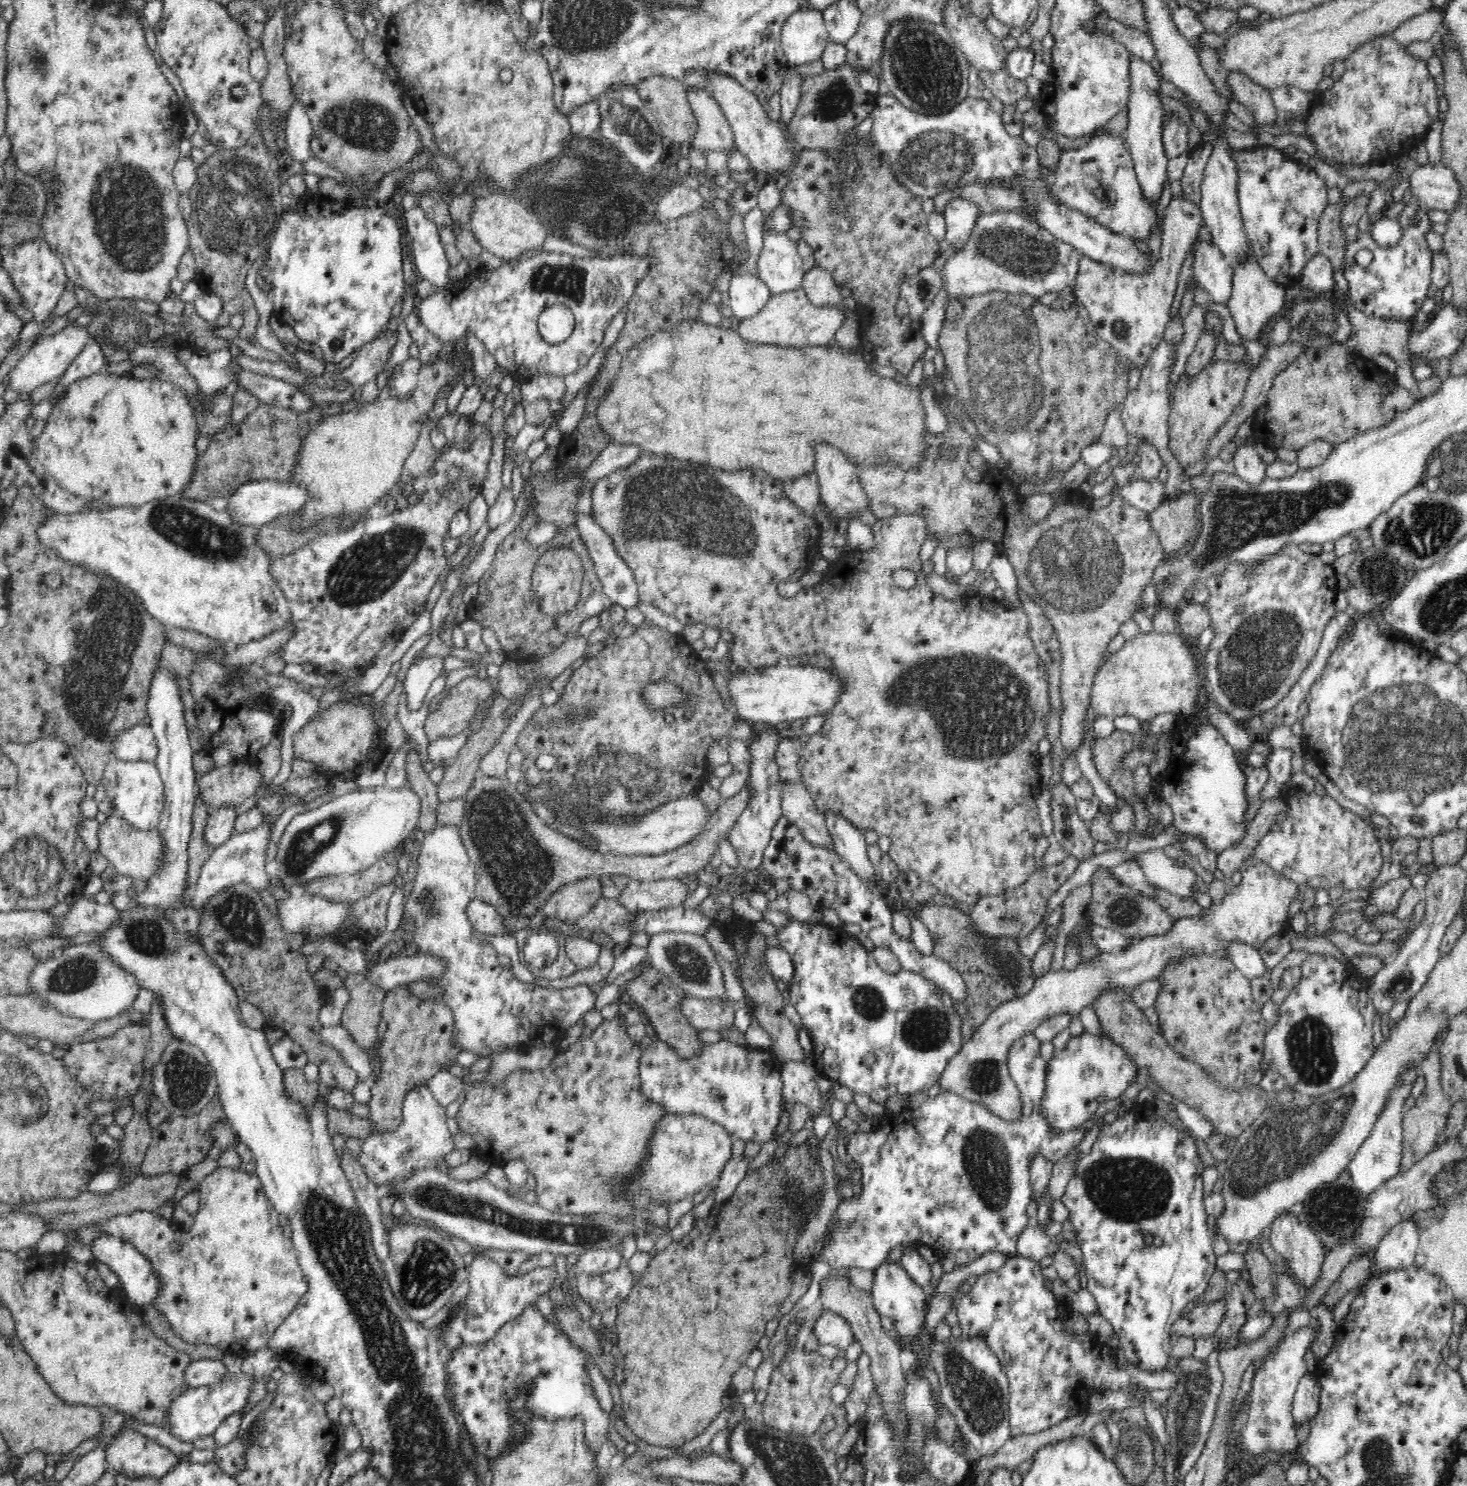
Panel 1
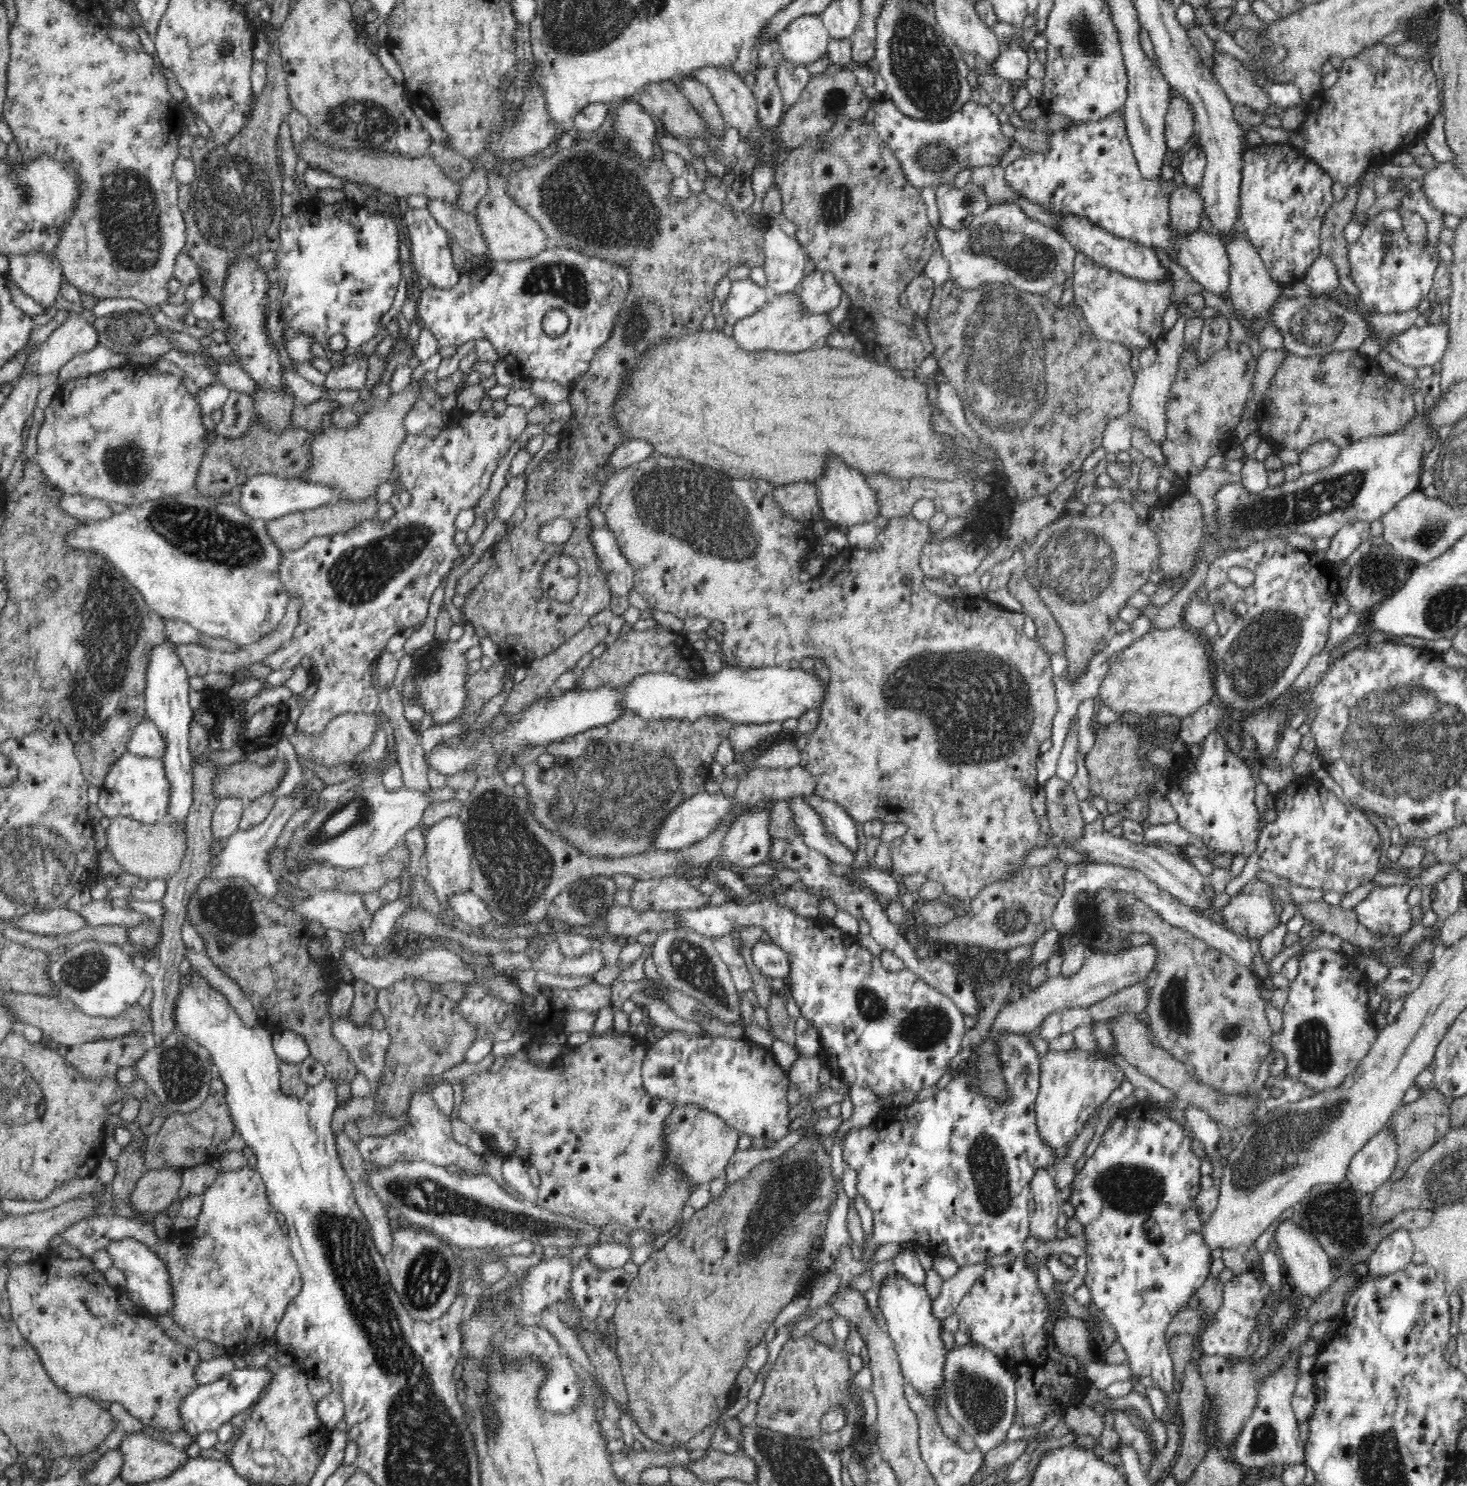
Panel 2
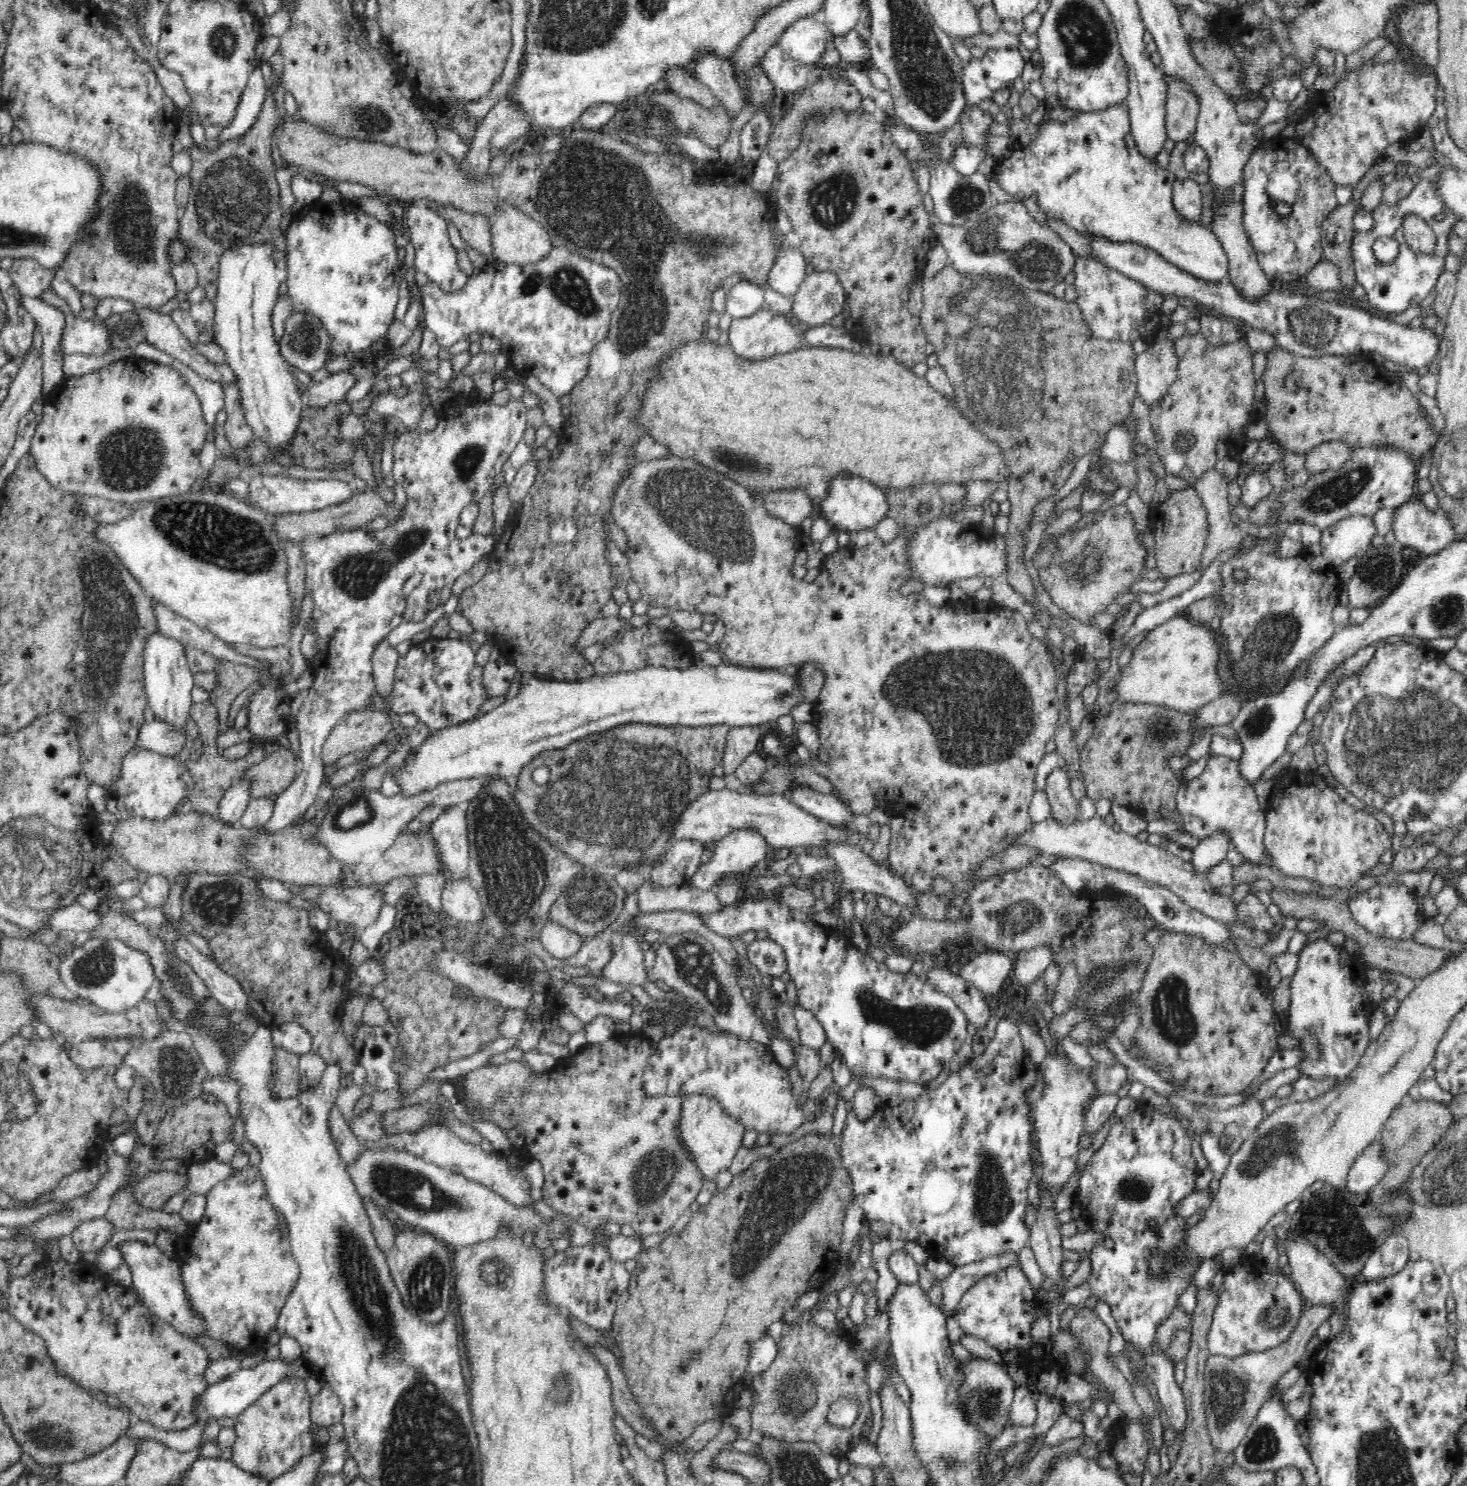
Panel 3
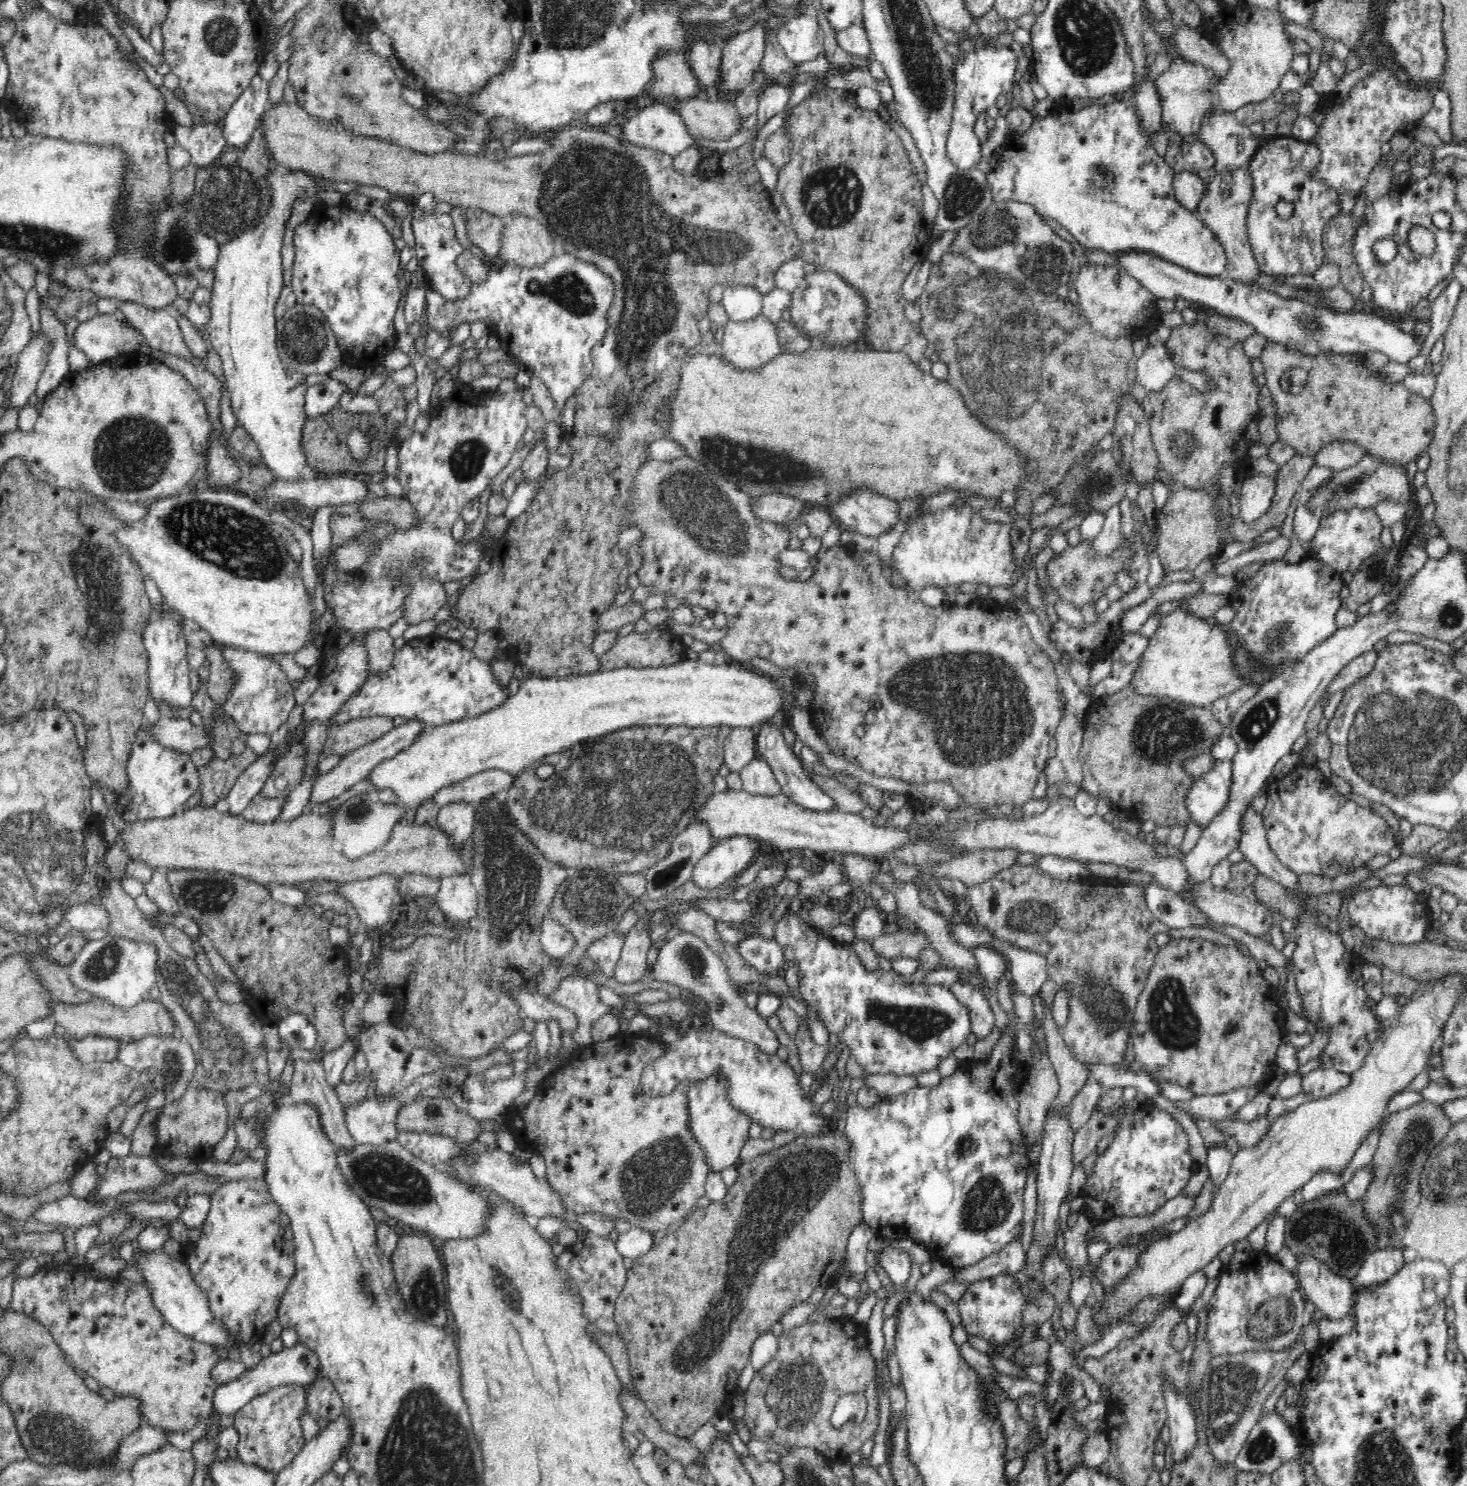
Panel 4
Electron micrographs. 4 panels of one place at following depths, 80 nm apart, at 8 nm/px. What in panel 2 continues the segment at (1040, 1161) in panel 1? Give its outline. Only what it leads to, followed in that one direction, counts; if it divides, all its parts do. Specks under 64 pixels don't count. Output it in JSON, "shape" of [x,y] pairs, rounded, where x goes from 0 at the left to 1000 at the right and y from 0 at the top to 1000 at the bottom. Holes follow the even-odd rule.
{"shape":[[[709,786],[702,795],[706,815],[701,821],[701,831],[710,835],[720,834],[720,820],[723,817],[722,803],[715,786]]]}

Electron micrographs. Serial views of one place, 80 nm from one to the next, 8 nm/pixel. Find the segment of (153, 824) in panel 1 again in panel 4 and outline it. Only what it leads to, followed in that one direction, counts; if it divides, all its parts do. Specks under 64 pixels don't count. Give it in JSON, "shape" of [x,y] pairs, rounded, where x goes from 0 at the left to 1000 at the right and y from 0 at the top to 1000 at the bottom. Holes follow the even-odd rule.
{"shape":[[[98,489],[93,493],[87,514],[88,530],[85,532],[85,535],[82,535],[78,538],[80,548],[86,554],[118,550],[125,544],[125,541],[136,530],[134,516],[130,507],[106,501],[101,494],[101,489]]]}

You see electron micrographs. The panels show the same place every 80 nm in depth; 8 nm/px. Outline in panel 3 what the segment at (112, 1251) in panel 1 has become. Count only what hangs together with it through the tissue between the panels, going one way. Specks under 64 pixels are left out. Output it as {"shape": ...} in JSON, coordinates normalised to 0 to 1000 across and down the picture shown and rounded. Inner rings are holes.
{"shape":[[[87,834],[80,838],[85,850],[89,853],[90,866],[93,867],[94,873],[110,889],[116,891],[121,897],[132,900],[133,898],[142,898],[141,890],[138,884],[131,878],[127,870],[126,857],[119,847],[116,847],[106,838],[101,836]]]}

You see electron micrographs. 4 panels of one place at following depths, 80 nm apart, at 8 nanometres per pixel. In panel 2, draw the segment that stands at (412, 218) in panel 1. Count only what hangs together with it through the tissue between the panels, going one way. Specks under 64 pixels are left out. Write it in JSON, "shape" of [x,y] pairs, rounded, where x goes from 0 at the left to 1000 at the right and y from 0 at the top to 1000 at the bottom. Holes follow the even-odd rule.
{"shape":[[[274,139],[273,147],[276,155],[278,155],[278,159],[279,159],[279,178],[283,186],[290,187],[293,191],[300,194],[311,192],[314,185],[309,177],[305,156],[299,151],[299,149],[293,145],[291,140],[280,141]]]}

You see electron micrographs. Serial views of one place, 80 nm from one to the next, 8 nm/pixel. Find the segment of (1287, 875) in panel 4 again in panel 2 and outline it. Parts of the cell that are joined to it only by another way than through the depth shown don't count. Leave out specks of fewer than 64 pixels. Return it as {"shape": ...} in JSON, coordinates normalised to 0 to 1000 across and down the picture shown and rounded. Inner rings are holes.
{"shape":[[[829,491],[818,499],[818,508],[814,511],[813,519],[809,523],[803,524],[808,536],[798,536],[802,554],[819,565],[824,572],[832,574],[845,574],[848,577],[854,575],[858,569],[860,557],[855,542],[855,530],[851,513],[841,506],[835,493]]]}

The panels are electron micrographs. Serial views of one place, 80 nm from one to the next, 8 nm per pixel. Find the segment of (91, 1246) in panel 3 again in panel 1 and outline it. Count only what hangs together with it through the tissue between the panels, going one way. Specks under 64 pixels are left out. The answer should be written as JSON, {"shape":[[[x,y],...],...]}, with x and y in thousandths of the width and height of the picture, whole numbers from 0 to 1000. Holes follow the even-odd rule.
{"shape":[[[148,785],[136,797],[135,802],[136,814],[128,828],[121,826],[106,814],[97,814],[64,824],[53,824],[51,827],[31,828],[24,840],[26,844],[43,843],[46,834],[52,834],[56,838],[63,838],[71,830],[89,835],[91,840],[104,848],[110,867],[105,880],[109,882],[119,896],[130,904],[143,904],[157,910],[173,910],[182,906],[187,896],[196,888],[196,884],[201,881],[209,868],[209,859],[202,847],[199,835],[194,832],[190,816],[181,806],[175,789],[165,790],[164,786]]]}

